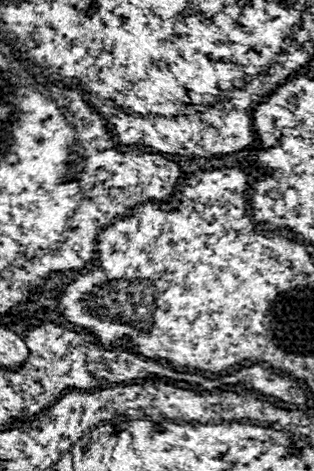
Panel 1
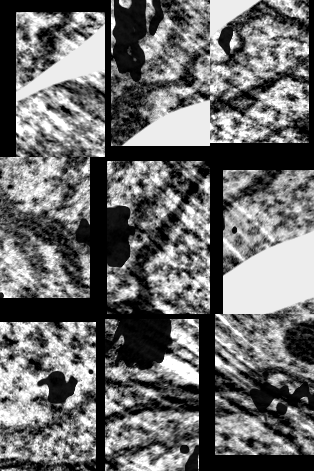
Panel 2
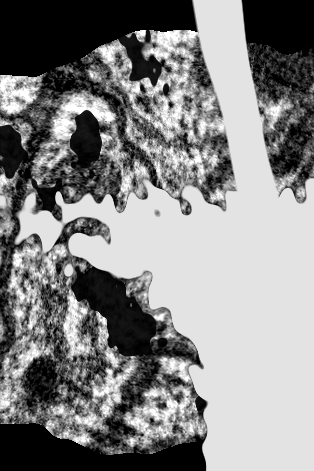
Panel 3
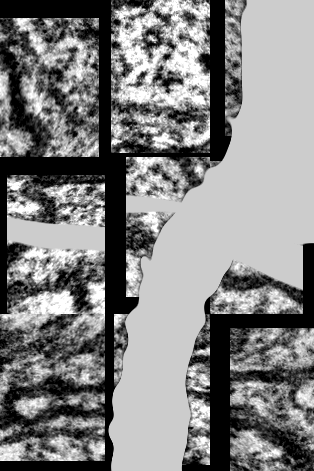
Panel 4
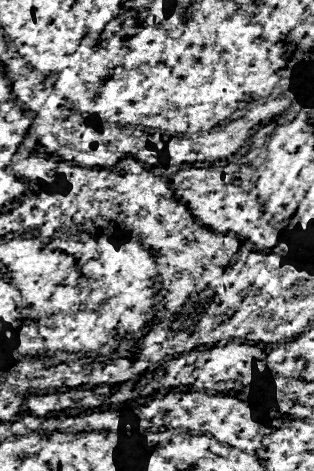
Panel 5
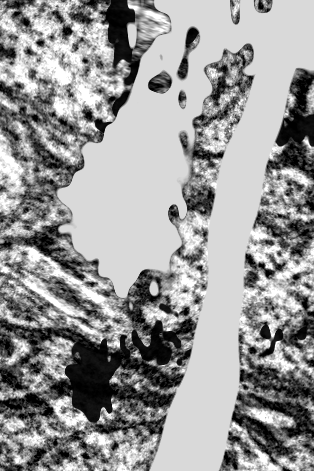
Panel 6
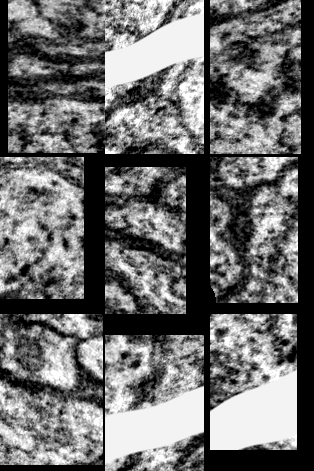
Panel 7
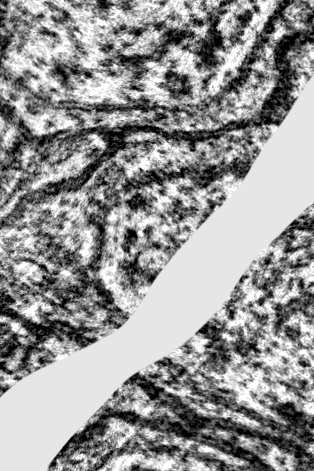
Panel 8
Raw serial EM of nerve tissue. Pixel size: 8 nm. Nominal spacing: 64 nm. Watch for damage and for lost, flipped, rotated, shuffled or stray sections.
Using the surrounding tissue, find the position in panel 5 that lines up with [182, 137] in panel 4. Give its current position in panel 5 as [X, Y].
[180, 151]

